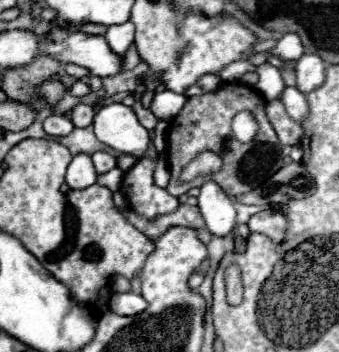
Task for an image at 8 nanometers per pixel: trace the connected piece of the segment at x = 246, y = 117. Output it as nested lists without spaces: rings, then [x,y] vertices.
[[[240,111],[232,121],[232,131],[238,141],[252,141],[254,135],[248,135],[248,133],[254,133],[256,129],[258,129],[258,123],[250,111]]]

